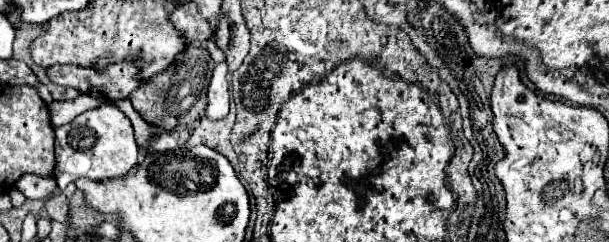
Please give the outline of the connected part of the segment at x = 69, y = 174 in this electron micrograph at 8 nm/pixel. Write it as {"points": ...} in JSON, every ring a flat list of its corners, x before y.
{"points":[[102,103,96,109,84,111,72,123,56,127,54,133,56,133,54,179,60,189,76,181,78,177,88,177,94,181,126,177,138,165,138,143,134,141,132,123,112,103]]}

